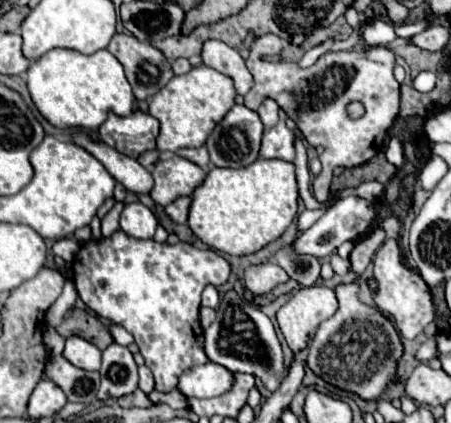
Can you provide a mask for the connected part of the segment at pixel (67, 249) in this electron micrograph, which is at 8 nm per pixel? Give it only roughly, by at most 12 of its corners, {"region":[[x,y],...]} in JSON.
{"region":[[59,239],[53,253],[71,263],[79,251],[75,239]]}

